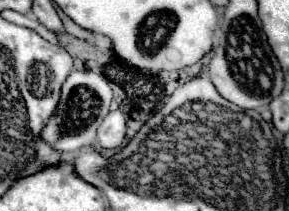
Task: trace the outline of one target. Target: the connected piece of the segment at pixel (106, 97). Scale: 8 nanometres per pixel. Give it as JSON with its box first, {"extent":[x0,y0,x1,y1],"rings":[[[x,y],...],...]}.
{"extent":[39,70,113,152],"rings":[[[73,70],[61,88],[61,98],[55,114],[43,126],[39,138],[61,152],[75,152],[85,146],[93,146],[99,124],[109,112],[113,92],[109,82],[91,70]]]}

